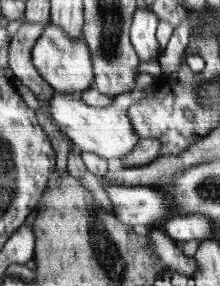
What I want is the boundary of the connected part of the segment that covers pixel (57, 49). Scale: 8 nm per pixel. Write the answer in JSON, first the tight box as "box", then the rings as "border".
{"box":[32,22,94,95],"border":[[[51,22],[44,27],[42,36],[32,47],[32,65],[36,67],[38,75],[48,84],[52,85],[56,92],[77,95],[94,86],[94,67],[92,67],[92,52],[86,44],[84,30],[80,36],[74,40],[70,38],[60,26]]]}

